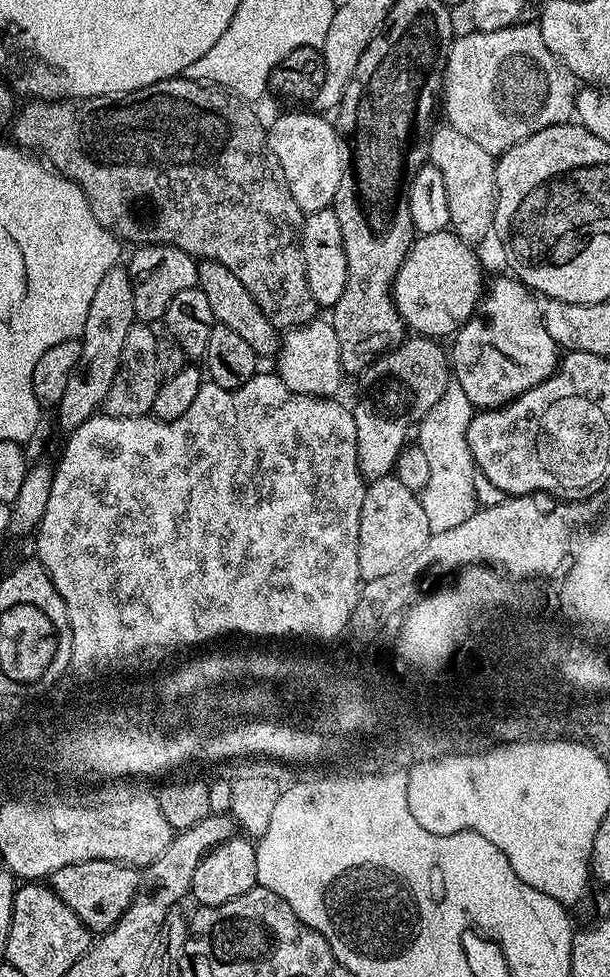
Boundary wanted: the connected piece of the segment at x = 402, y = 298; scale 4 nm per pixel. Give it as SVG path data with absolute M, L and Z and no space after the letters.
M425 232L413 239L392 284L392 297L405 325L413 333L433 338L451 337L474 314L486 291L477 249L455 232Z

